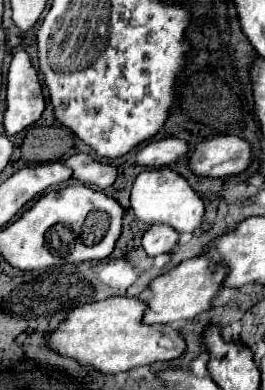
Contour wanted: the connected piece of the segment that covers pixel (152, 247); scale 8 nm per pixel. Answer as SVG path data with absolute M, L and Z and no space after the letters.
M151 225L141 239L141 247L147 251L149 257L155 257L159 253L169 253L177 243L177 231L173 231L169 225Z

